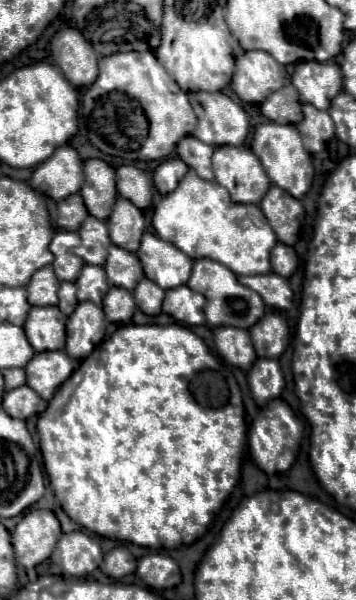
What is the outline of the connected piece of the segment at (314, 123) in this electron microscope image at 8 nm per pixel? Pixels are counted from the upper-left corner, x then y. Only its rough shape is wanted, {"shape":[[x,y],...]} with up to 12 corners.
{"shape":[[304,104],[296,128],[308,152],[324,150],[334,136],[330,114]]}

